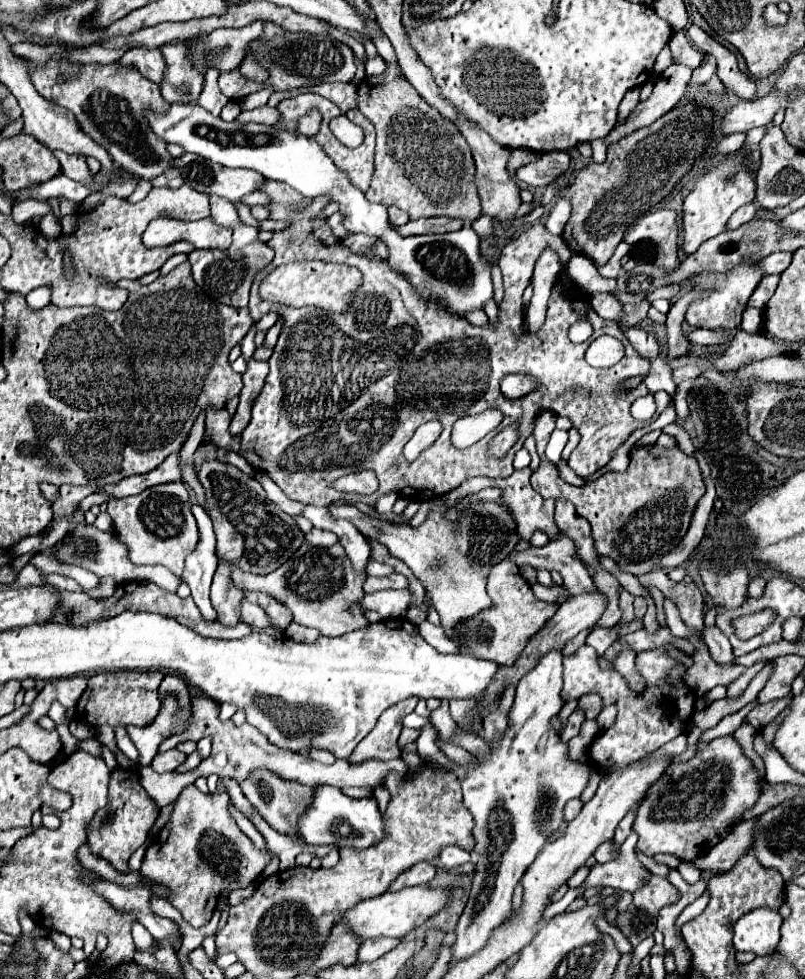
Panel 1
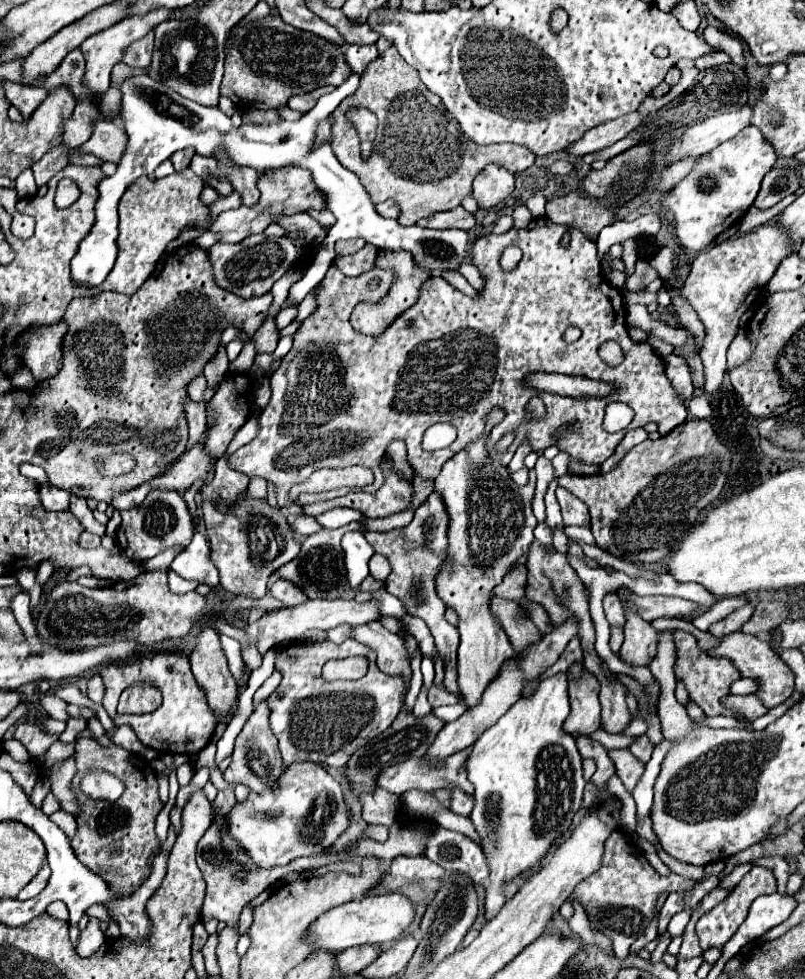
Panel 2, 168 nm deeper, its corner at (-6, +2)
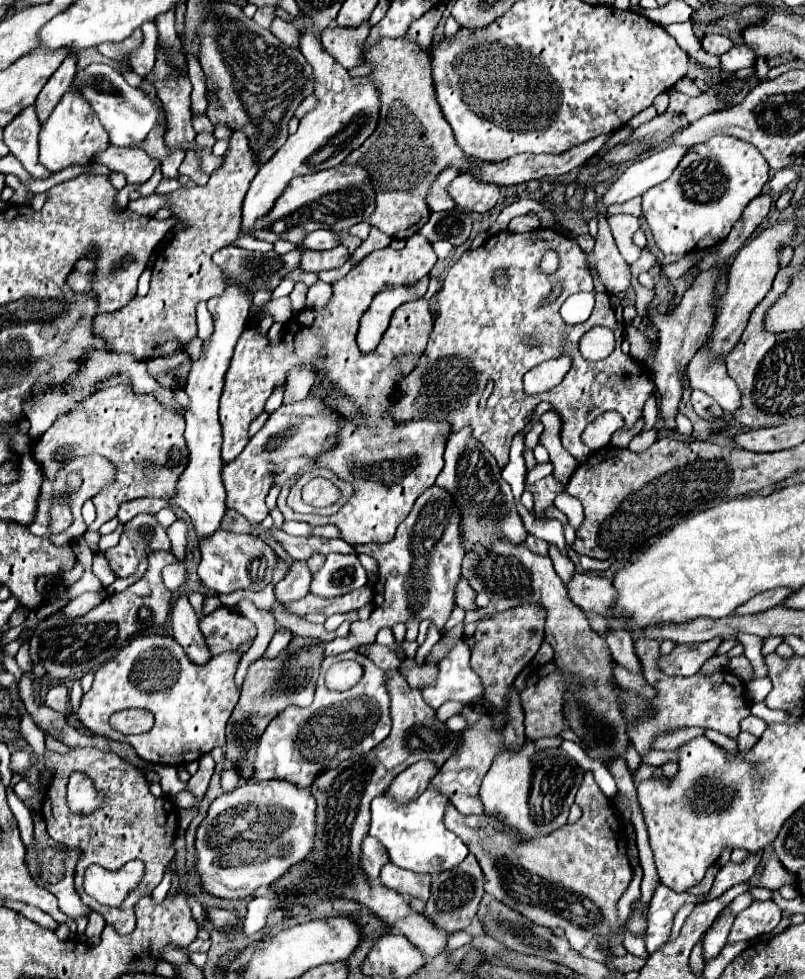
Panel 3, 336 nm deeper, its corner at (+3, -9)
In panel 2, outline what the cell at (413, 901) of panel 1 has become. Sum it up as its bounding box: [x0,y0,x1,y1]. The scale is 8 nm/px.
[307,893,415,953]

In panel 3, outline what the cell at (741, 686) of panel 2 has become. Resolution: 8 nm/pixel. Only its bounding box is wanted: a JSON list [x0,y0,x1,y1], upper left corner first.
[746,678,772,702]

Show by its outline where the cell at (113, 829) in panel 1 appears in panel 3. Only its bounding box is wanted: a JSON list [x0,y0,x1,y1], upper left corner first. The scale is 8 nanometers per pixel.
[42,748,178,934]

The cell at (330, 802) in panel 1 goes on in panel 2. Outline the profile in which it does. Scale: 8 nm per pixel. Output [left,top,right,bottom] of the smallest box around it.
[227,763,351,867]

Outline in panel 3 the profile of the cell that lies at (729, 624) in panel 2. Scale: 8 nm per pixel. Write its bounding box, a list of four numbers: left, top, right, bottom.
[658,638,722,676]

